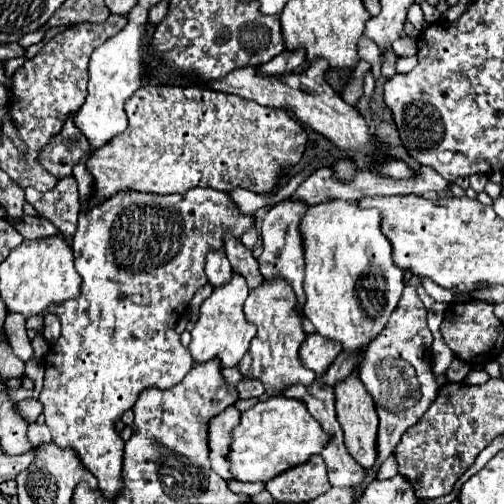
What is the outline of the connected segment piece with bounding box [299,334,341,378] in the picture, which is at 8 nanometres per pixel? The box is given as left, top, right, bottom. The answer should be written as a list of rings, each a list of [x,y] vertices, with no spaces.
[[[311,334],[305,344],[299,350],[301,362],[313,370],[317,374],[317,378],[329,368],[329,362],[333,362],[333,358],[337,358],[337,354],[341,352],[341,344],[339,342],[329,342],[329,338],[321,338],[319,334]]]

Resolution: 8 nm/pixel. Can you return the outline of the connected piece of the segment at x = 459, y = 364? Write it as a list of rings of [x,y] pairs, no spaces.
[[[455,358],[447,370],[447,379],[451,382],[462,382],[471,371],[471,364]]]

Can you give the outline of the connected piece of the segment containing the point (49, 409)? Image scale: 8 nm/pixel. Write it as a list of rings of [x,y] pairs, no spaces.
[[[79,160],[73,168],[73,176],[77,180],[77,186],[79,186],[79,196],[81,196],[81,214],[79,214],[79,224],[77,224],[77,232],[71,240],[71,246],[73,246],[73,252],[75,252],[75,268],[77,272],[81,274],[83,278],[83,286],[81,286],[81,296],[77,300],[69,300],[69,302],[59,302],[57,306],[49,306],[49,314],[55,314],[61,322],[61,338],[51,346],[49,354],[45,356],[45,386],[43,386],[43,392],[41,392],[41,398],[39,402],[43,404],[45,408],[45,422],[53,434],[53,442],[57,442],[57,446],[71,446],[81,462],[85,464],[87,470],[93,472],[93,476],[99,480],[99,488],[103,490],[103,494],[109,498],[109,500],[115,500],[117,494],[119,494],[119,488],[121,488],[121,462],[123,462],[123,440],[121,436],[115,432],[115,422],[123,416],[125,410],[133,408],[137,396],[145,390],[145,388],[151,388],[151,386],[157,386],[157,388],[171,388],[175,386],[177,382],[183,380],[183,376],[191,370],[193,366],[193,360],[191,360],[191,354],[187,348],[183,348],[183,344],[179,342],[179,334],[173,332],[179,316],[187,310],[193,294],[207,284],[207,276],[205,276],[205,256],[209,250],[221,250],[223,248],[223,234],[225,232],[231,232],[233,236],[241,236],[245,230],[251,228],[253,224],[253,218],[249,216],[243,216],[239,214],[237,206],[231,202],[231,198],[225,194],[225,192],[219,192],[219,190],[213,190],[213,188],[193,188],[189,192],[183,192],[183,194],[169,194],[169,196],[159,196],[159,194],[141,194],[141,192],[133,192],[133,190],[125,190],[125,192],[117,192],[115,196],[107,198],[105,202],[99,202],[95,204],[93,208],[89,206],[91,198],[93,198],[93,176],[89,174],[87,166],[85,166],[87,160]]]

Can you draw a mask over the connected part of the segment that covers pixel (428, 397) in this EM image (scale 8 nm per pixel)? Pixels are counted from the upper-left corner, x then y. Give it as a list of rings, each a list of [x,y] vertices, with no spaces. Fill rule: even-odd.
[[[407,284],[401,296],[399,306],[391,314],[385,330],[377,336],[365,358],[359,364],[359,376],[365,384],[367,392],[373,396],[377,416],[379,416],[379,430],[377,430],[377,466],[373,470],[365,470],[365,486],[375,480],[381,464],[391,456],[393,448],[401,440],[403,432],[411,428],[433,404],[437,398],[439,386],[435,382],[435,374],[431,370],[431,342],[433,336],[427,328],[427,310],[423,302],[415,294],[415,286]],[[395,362],[407,364],[395,364]]]

